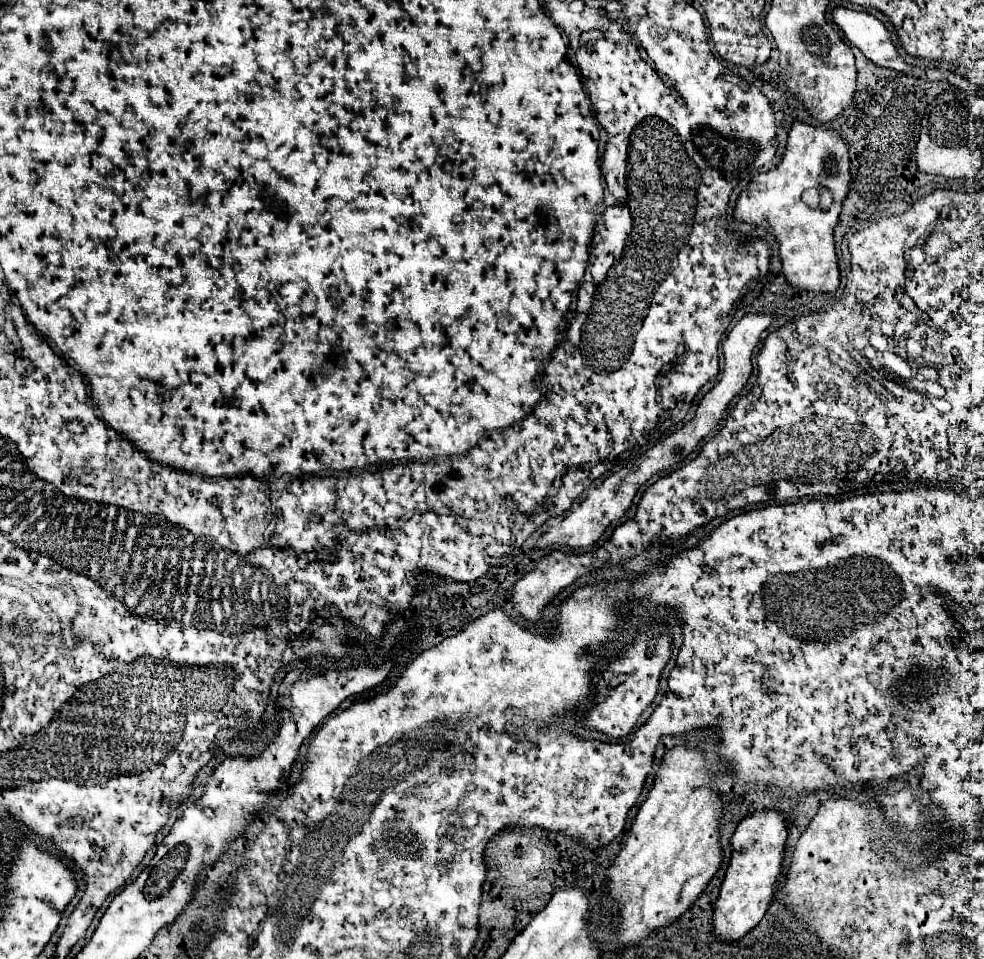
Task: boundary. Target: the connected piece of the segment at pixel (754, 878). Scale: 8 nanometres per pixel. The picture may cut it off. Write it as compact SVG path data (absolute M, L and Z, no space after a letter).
M759 812L747 816L731 836L733 856L725 878L721 882L719 896L713 904L711 926L713 934L721 942L737 942L751 928L759 924L765 910L769 908L775 892L775 880L781 874L783 864L783 846L787 840L787 822L779 812Z

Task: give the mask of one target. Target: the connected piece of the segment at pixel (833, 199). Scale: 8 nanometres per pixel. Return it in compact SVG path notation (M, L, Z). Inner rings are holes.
M795 122L781 162L775 168L755 176L737 200L733 218L737 222L765 228L767 234L779 242L783 276L797 292L809 290L815 294L825 294L835 292L839 286L833 228L839 220L841 204L849 192L849 164L849 146L835 130ZM807 188L819 190L819 210L811 210L801 202L801 194Z

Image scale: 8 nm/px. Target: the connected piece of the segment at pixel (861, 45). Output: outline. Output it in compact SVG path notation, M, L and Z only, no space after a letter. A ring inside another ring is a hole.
M843 6L833 8L831 14L833 14L833 22L843 30L845 38L847 38L853 46L857 46L857 48L865 54L865 58L873 60L873 64L883 66L883 68L889 68L889 70L905 72L905 74L911 74L911 76L917 76L917 78L923 78L923 80L939 80L939 82L945 80L945 82L949 82L949 84L953 84L953 86L959 84L961 78L955 76L955 74L951 74L951 72L945 72L945 70L923 70L923 68L915 68L915 66L905 64L903 58L901 58L901 54L897 52L895 44L891 42L887 28L885 28L885 26L883 26L875 16L871 16L871 14L867 14L867 12L861 12L861 10L843 8Z

